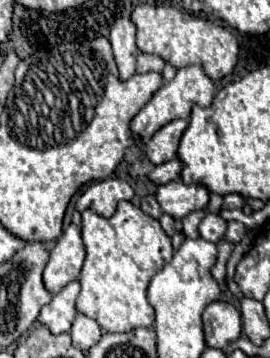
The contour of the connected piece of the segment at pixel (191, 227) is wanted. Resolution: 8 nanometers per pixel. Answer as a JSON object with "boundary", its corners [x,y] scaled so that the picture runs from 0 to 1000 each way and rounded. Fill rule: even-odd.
{"boundary":[[[767,587],[726,589],[674,612],[678,651],[689,662],[707,662],[715,668],[741,665],[733,628],[767,595]]]}

